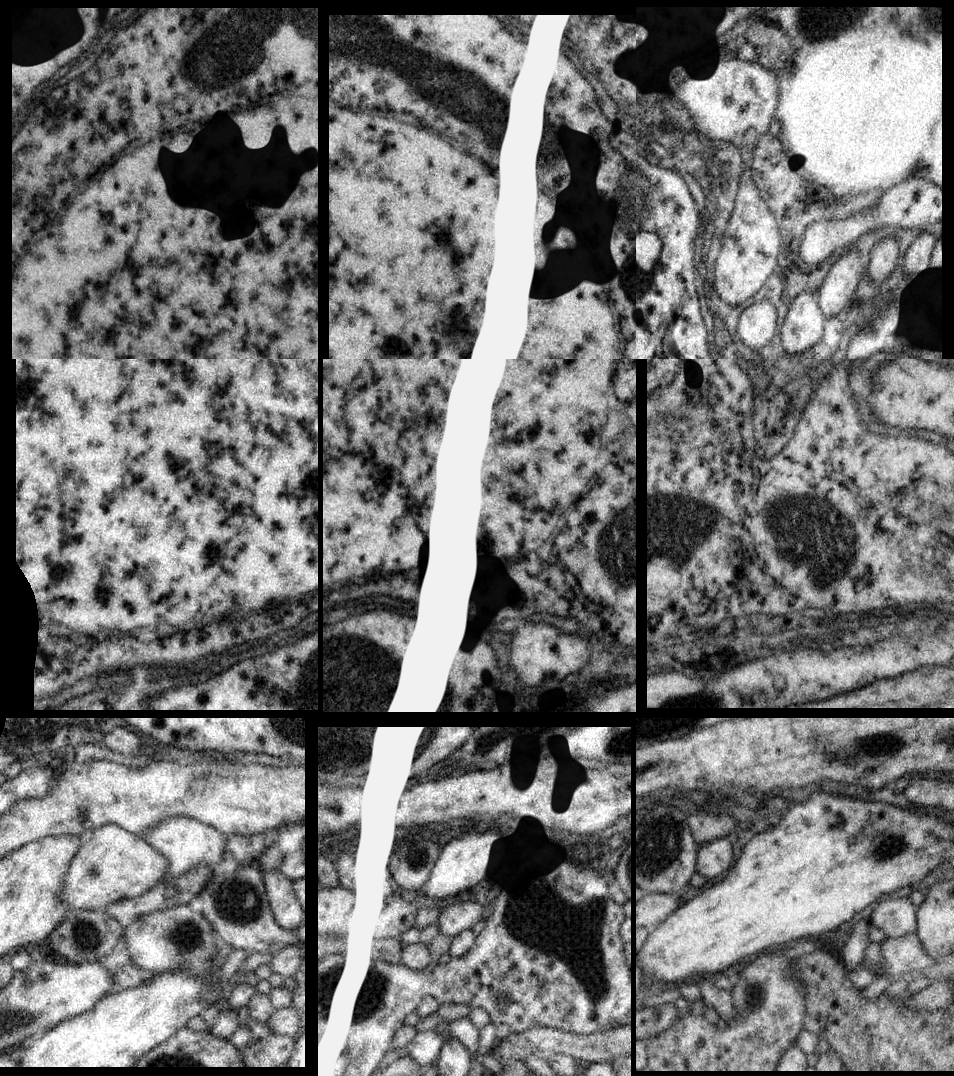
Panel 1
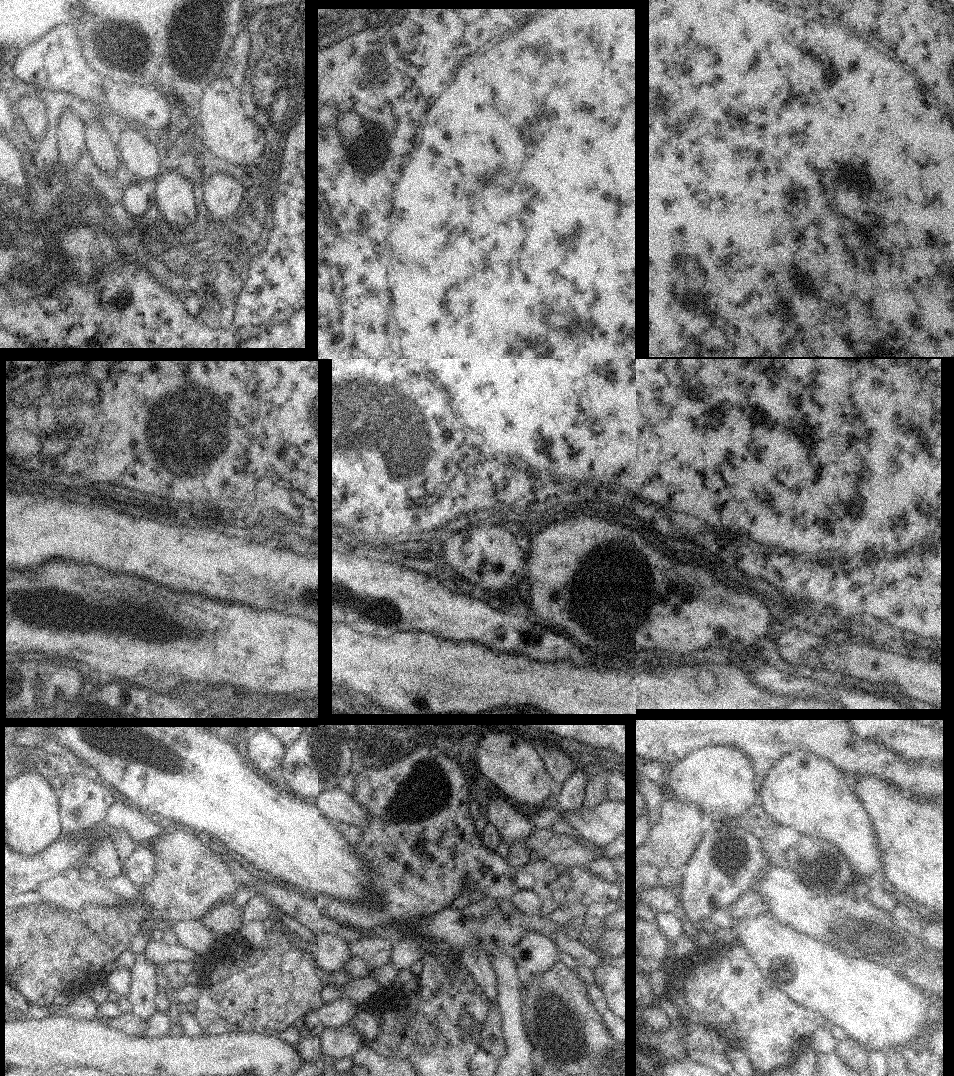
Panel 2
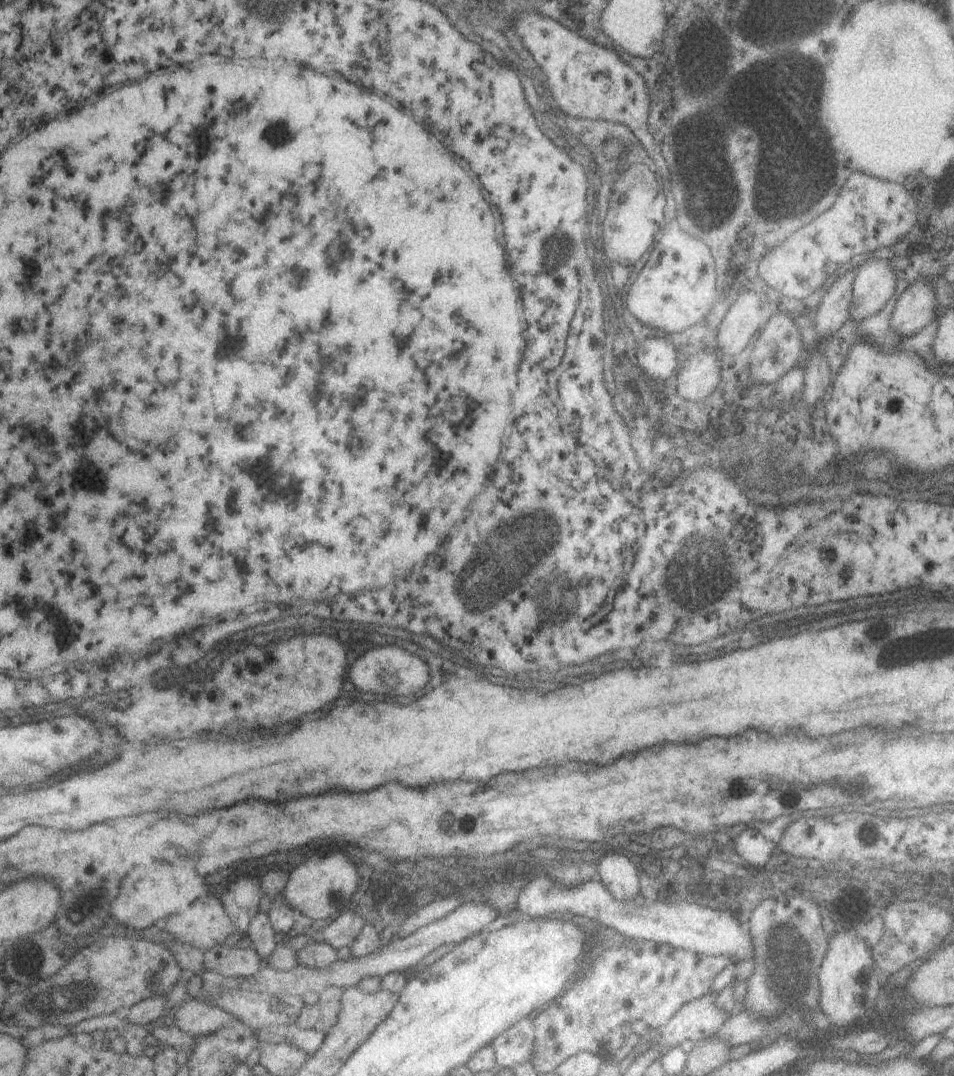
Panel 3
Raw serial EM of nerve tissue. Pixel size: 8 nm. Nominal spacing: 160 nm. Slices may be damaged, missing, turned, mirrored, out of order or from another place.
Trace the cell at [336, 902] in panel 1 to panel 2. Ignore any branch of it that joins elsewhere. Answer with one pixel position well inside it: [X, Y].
[602, 824]

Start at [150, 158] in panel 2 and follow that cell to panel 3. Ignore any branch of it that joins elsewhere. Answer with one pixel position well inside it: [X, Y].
[739, 324]

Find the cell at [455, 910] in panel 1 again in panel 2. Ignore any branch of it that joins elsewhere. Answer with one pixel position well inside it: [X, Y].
[513, 827]

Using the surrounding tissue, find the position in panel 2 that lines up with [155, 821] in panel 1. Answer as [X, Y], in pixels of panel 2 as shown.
[759, 738]

